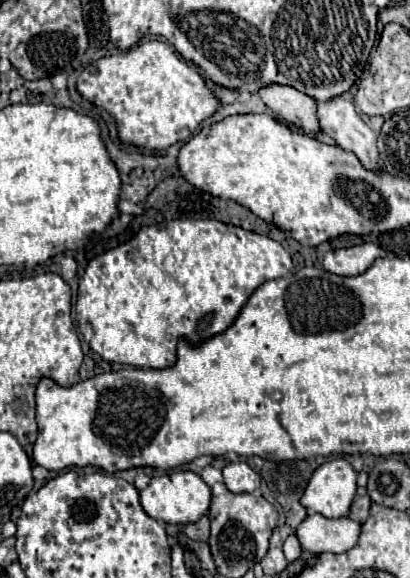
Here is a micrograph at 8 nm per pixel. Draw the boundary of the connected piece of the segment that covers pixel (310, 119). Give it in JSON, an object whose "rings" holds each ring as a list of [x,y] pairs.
{"rings":[[[264,85],[258,97],[286,123],[300,127],[304,133],[318,133],[316,101],[290,85]]]}

